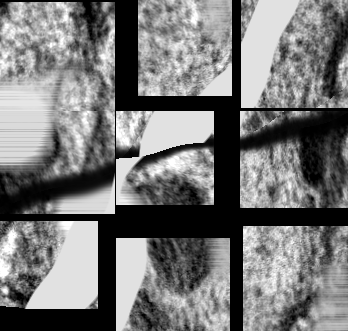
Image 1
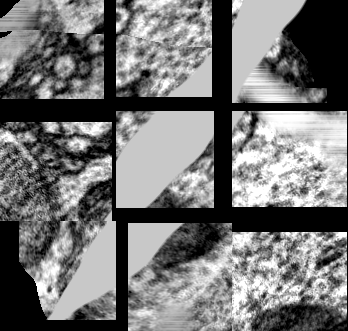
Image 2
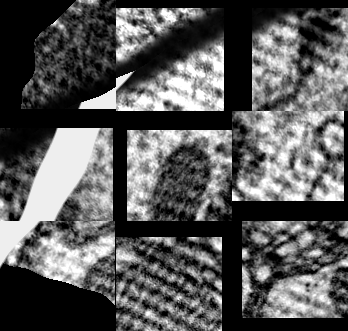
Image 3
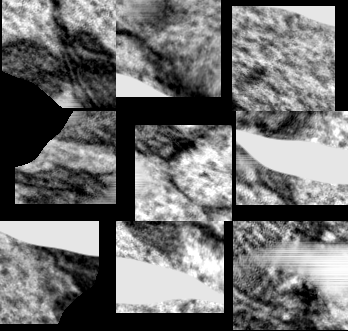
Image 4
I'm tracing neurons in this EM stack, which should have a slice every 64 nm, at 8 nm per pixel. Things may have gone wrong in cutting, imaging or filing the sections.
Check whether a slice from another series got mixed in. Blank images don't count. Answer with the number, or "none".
none

